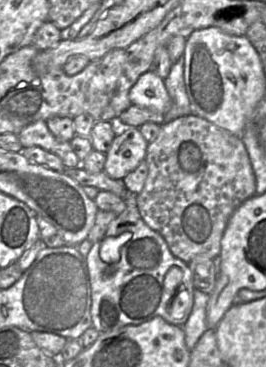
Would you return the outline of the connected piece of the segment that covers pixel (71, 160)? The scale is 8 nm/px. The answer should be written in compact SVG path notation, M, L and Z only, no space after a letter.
M45 121L26 126L17 136L24 149L40 147L47 150L57 155L67 169L78 168L81 165L70 142L58 141L49 131Z

